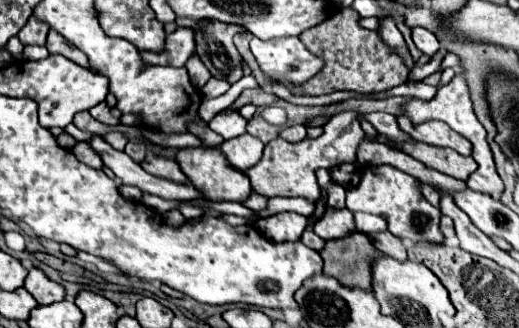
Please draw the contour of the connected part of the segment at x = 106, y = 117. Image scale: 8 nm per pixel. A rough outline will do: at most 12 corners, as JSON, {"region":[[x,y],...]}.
{"region":[[106,102],[90,110],[96,120],[104,124],[118,124],[118,118],[110,114]]}

